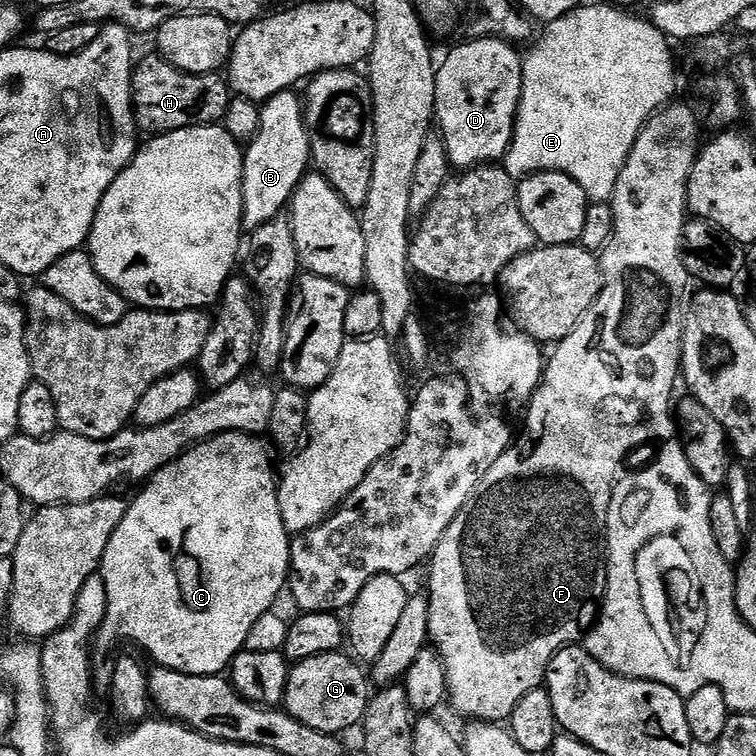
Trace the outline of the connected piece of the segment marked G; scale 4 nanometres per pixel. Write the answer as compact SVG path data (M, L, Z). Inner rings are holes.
M343 651L318 654L314 658L293 663L288 670L283 711L302 722L302 726L310 726L310 730L318 730L328 736L341 734L355 724L357 727L366 714L370 680L365 669L363 672L360 669L363 667L351 655L344 655Z

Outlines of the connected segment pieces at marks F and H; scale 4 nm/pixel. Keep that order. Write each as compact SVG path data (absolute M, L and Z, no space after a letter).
M677 102L669 103L667 106L660 109L655 116L651 116L647 124L644 125L642 131L638 134L638 138L634 142L634 146L630 150L628 155L628 161L626 166L622 170L622 174L618 178L616 183L616 192L612 195L610 201L612 206L612 213L614 214L614 234L610 238L610 242L604 248L602 255L599 257L600 268L604 271L604 288L598 294L598 298L594 302L594 306L589 312L578 322L578 326L571 332L565 340L561 340L559 344L555 345L551 349L550 355L547 357L544 365L544 378L539 388L533 394L532 399L527 401L526 408L528 408L528 421L524 424L524 440L517 439L513 447L506 450L506 454L502 454L502 458L498 458L498 462L494 462L494 466L490 466L490 470L486 474L486 478L482 478L479 488L476 489L476 495L468 501L467 506L458 514L458 518L454 518L454 522L450 522L450 526L446 530L446 534L438 542L438 546L433 550L430 557L430 565L432 564L432 573L428 576L428 589L426 589L426 595L428 597L428 605L430 606L430 618L428 619L428 635L431 643L434 645L437 652L440 654L440 661L444 664L446 670L446 682L448 683L448 695L447 699L452 700L452 704L461 712L464 716L469 716L467 719L472 722L504 722L511 717L512 712L518 706L518 702L522 702L522 698L530 690L541 687L545 683L548 667L550 662L554 658L554 654L561 652L563 648L575 645L577 641L581 639L582 631L580 632L580 623L584 620L584 611L587 608L592 608L601 603L604 598L605 591L608 587L608 561L606 559L606 533L608 531L608 511L610 510L610 498L612 497L612 490L616 486L618 479L618 473L620 467L624 464L624 459L635 450L639 444L644 444L647 440L660 440L659 442L667 442L677 435L678 424L674 419L674 400L672 404L672 395L676 392L676 384L678 388L678 381L682 376L682 369L680 366L680 359L682 358L682 338L684 337L684 320L688 316L688 306L690 303L690 291L688 292L688 284L690 285L690 277L686 266L684 265L684 257L682 255L682 249L684 243L682 242L682 234L684 233L684 226L686 223L686 217L689 215L688 211L688 179L692 173L692 167L696 161L696 157L702 147L702 139L700 140L700 120L696 117L696 112L688 104L676 104Z
M159 54L146 57L141 64L139 61L132 73L132 106L136 110L136 126L141 133L148 132L147 134L152 136L164 136L174 130L219 125L228 115L233 99L234 93L223 75L214 72L207 72L206 74L183 72Z

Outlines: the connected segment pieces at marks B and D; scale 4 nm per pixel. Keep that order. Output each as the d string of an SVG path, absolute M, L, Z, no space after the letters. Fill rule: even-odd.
M289 90L263 101L260 130L244 152L244 226L261 228L289 207L296 188L312 164L312 137L299 95Z
M487 34L479 38L481 40L468 40L458 45L444 61L439 61L436 70L434 120L456 170L503 161L512 145L516 112L520 108L524 69L521 53L507 40Z

